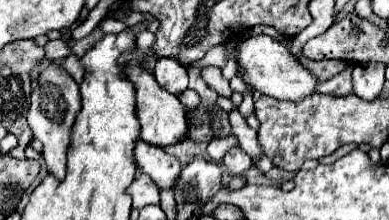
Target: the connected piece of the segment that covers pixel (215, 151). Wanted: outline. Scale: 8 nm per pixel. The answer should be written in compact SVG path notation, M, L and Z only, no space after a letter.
M229 135L229 137L225 137L225 139L213 139L213 141L209 143L209 147L207 147L207 153L209 153L209 157L211 157L213 161L221 163L223 157L227 155L227 151L231 149L231 145L233 145L233 147L239 145L239 141L237 141L235 135Z

